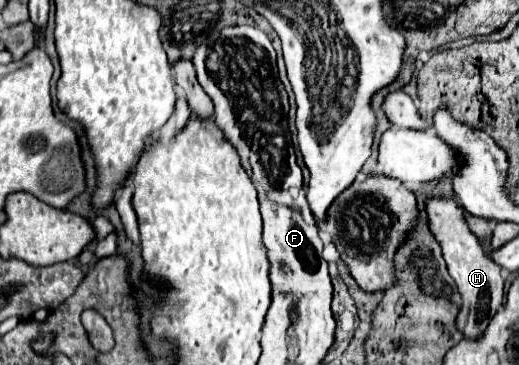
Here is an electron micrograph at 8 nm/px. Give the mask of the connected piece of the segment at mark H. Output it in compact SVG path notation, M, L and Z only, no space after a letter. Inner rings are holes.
M427 200L429 222L433 226L433 236L439 240L443 248L443 258L447 262L447 270L457 284L457 290L463 298L463 306L455 318L455 328L469 340L477 340L489 326L489 320L495 316L503 302L503 278L501 268L493 264L477 238L469 232L463 210L453 200ZM491 298L491 300L489 300Z

